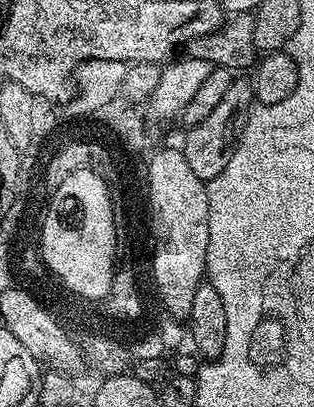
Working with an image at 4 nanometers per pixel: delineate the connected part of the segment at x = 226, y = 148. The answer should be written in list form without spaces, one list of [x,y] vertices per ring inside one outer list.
[[[234,77],[231,78],[228,85],[228,93],[220,100],[220,105],[204,117],[204,121],[193,124],[186,135],[186,140],[180,143],[180,149],[184,153],[184,161],[188,161],[188,166],[192,168],[192,173],[200,177],[203,181],[209,181],[220,177],[224,173],[228,161],[232,161],[234,150],[238,148],[238,138],[242,135],[244,125],[248,121],[251,111],[256,106],[254,97],[254,85],[249,78]]]

